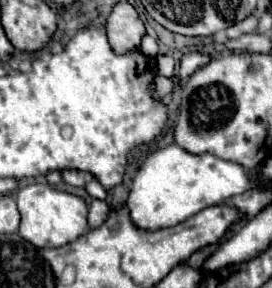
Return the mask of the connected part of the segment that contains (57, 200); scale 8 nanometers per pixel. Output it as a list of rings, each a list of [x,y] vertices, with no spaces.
[[[30,184],[18,190],[16,194],[18,210],[22,214],[20,222],[20,236],[28,240],[30,244],[38,248],[60,248],[64,244],[74,242],[78,236],[86,232],[86,214],[88,206],[82,198],[68,194],[68,192],[58,192],[50,188],[48,184]]]

